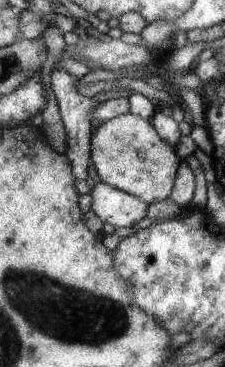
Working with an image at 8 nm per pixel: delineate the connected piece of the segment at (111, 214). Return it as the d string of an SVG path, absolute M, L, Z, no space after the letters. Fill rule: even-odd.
M98 183L93 190L91 190L91 210L103 221L104 224L112 224L116 229L125 227L129 228L140 222L148 214L149 204L143 202L137 196L127 194L126 191L118 190L110 184Z

